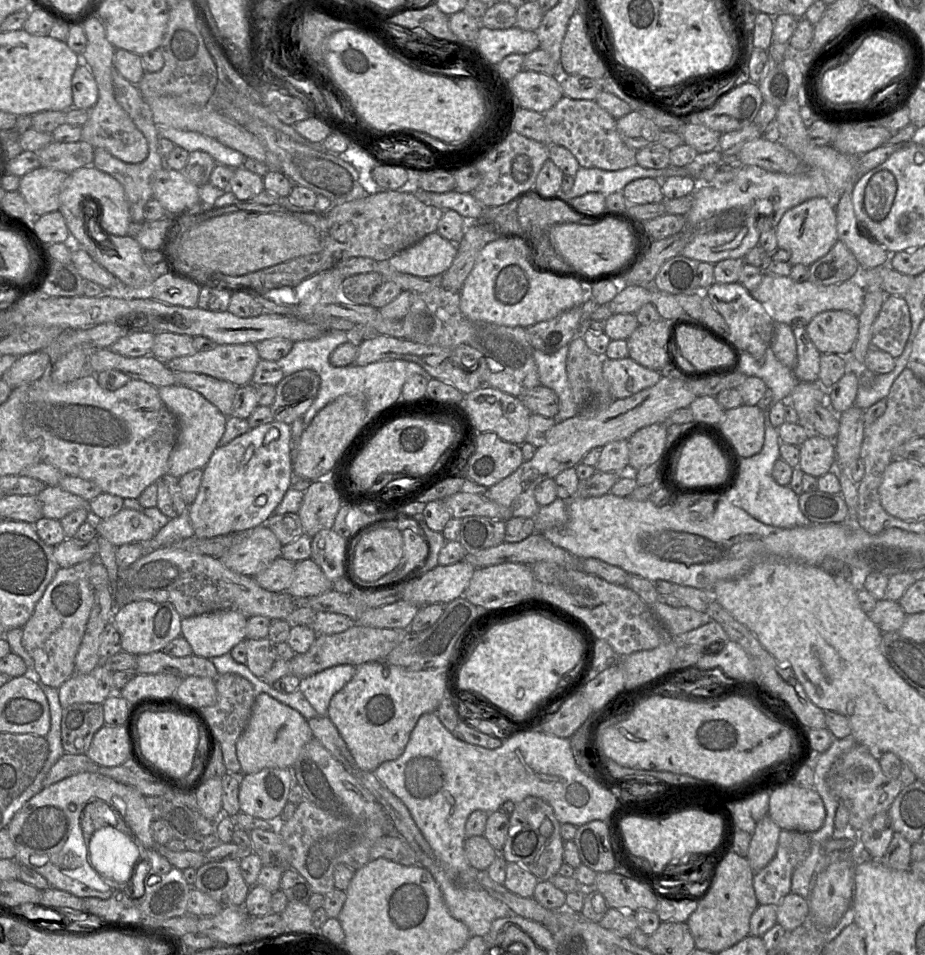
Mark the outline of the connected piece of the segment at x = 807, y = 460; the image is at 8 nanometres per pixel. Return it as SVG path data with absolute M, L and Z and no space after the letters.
M811 434L799 447L799 468L816 478L835 469L834 439Z

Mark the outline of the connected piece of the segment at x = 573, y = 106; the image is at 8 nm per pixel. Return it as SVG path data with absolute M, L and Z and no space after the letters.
M563 96L543 115L550 143L568 149L580 167L617 171L637 164L636 150L623 142L617 130L616 119L595 100L576 100Z

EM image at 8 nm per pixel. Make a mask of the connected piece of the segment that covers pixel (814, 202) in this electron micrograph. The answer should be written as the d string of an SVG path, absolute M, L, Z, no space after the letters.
M824 197L808 199L788 209L775 228L777 246L790 253L791 265L810 266L838 241L834 201Z

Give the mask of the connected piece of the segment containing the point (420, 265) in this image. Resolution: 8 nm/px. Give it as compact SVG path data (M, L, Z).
M433 232L398 252L388 262L401 273L432 277L442 275L448 270L456 254L456 244Z

